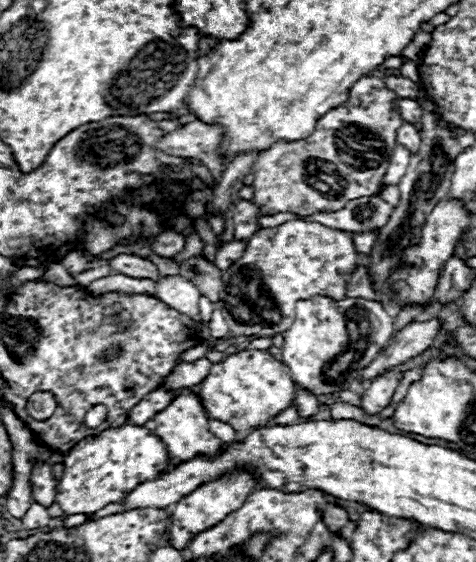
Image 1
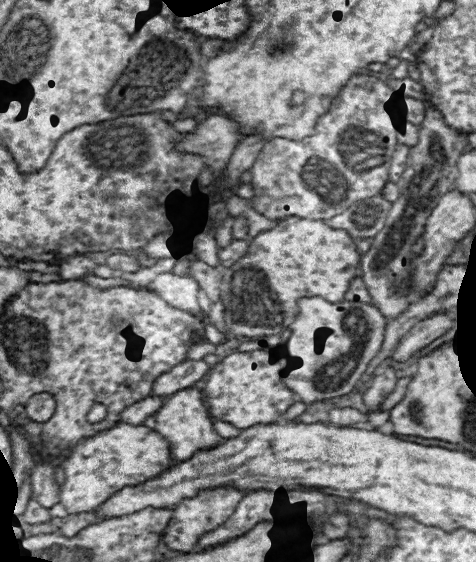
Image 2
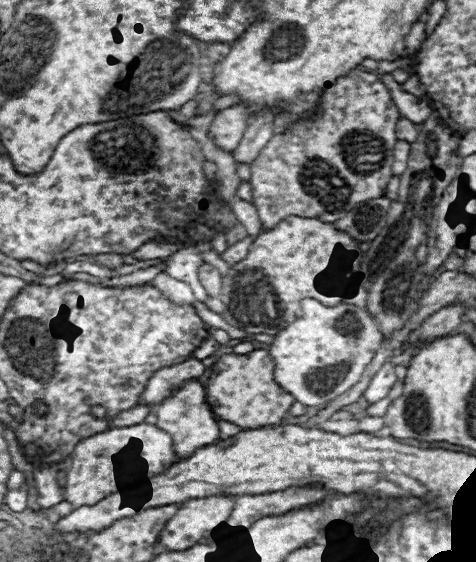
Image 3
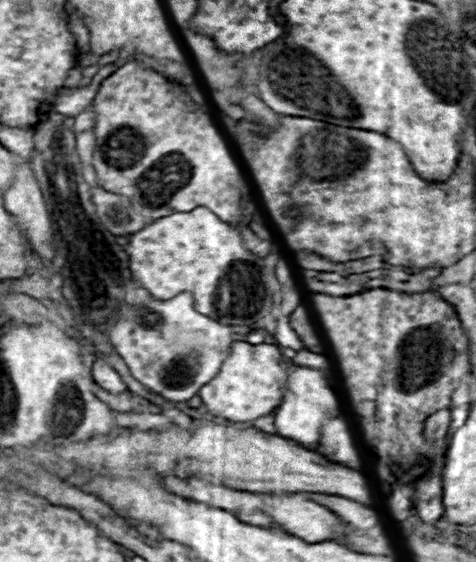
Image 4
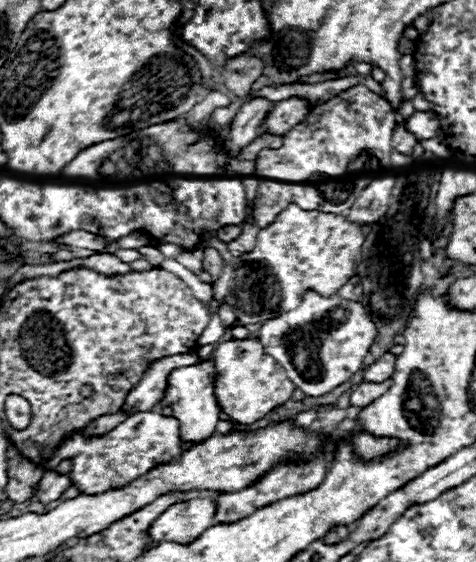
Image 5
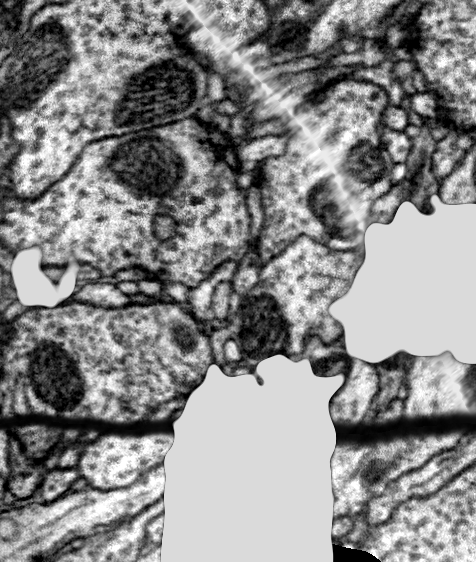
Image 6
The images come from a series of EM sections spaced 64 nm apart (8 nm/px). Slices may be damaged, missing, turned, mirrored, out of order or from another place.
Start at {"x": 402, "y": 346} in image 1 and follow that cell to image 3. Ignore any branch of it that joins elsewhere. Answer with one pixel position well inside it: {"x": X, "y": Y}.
{"x": 443, "y": 322}

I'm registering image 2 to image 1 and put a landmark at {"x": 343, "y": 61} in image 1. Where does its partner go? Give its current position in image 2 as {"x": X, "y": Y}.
{"x": 343, "y": 61}

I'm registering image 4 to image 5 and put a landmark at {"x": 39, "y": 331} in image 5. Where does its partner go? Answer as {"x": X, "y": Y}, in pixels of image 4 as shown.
{"x": 420, "y": 347}

